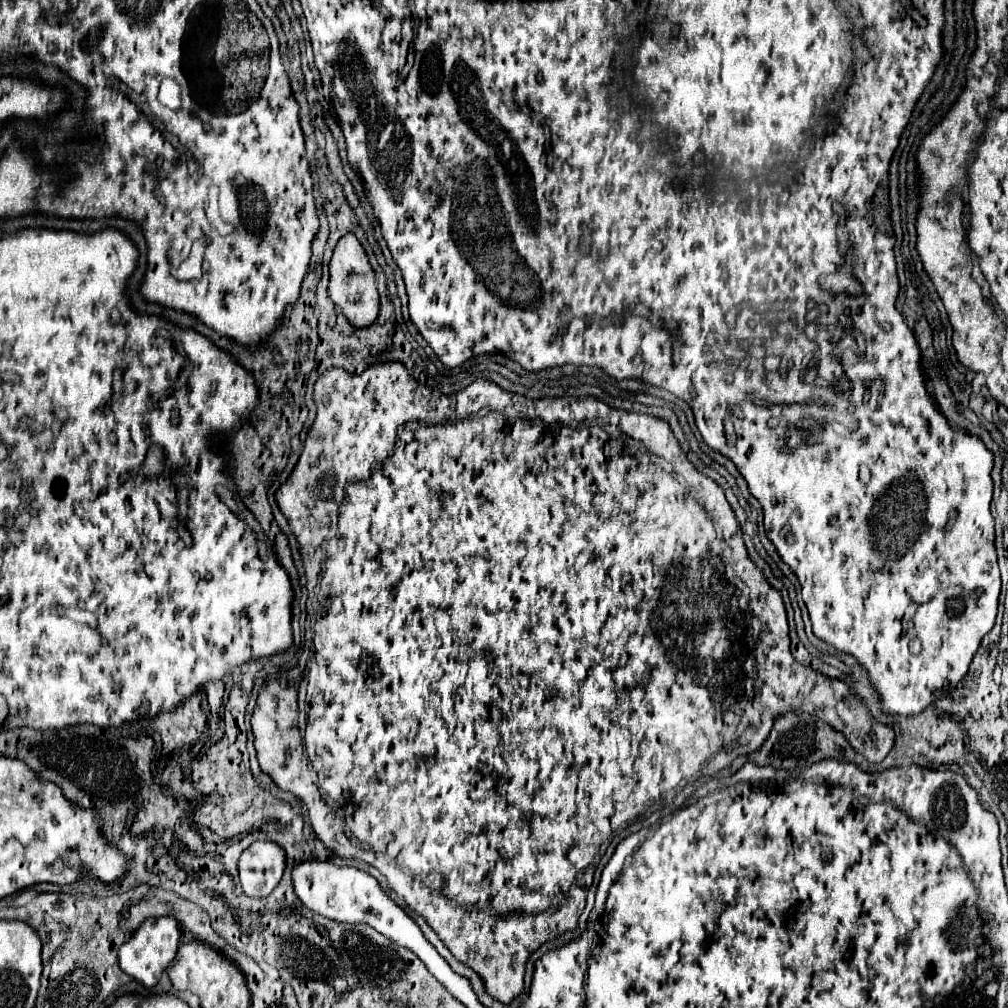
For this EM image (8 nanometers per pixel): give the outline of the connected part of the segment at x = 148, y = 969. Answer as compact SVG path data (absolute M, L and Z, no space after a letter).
M150 917L150 919L146 919L134 931L134 935L122 945L122 949L118 953L120 955L118 961L120 961L122 971L126 971L128 975L138 979L142 985L154 987L158 983L162 971L174 961L176 949L180 945L180 935L182 935L182 929L174 917Z

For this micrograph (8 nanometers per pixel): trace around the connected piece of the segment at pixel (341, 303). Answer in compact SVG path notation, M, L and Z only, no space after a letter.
M346 233L332 255L330 261L330 281L328 281L328 299L342 311L342 315L356 328L368 327L378 316L380 297L376 289L374 271L368 263L368 257L352 233Z

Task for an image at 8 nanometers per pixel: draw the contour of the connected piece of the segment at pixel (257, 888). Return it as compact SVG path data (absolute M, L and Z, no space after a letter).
M272 841L252 843L238 861L242 889L248 897L268 897L282 879L286 851Z

